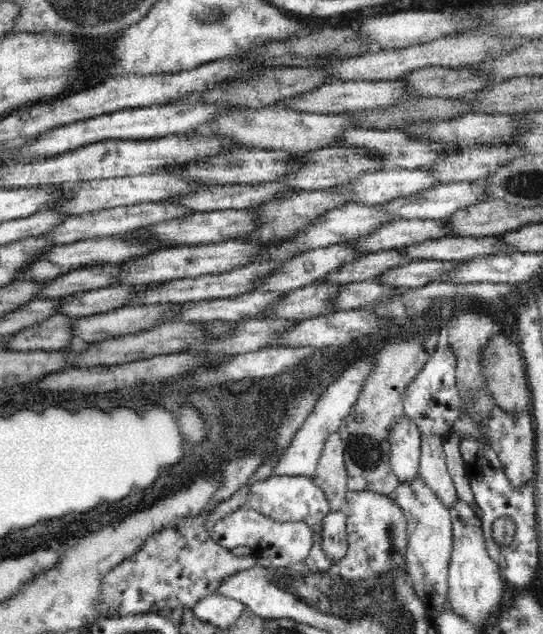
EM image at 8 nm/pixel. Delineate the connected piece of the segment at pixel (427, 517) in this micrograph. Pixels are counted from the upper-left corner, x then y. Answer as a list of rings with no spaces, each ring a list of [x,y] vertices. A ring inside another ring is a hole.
[[[420,474],[414,480],[399,482],[393,498],[407,518],[408,544],[404,554],[408,579],[421,602],[425,604],[429,617],[435,617],[448,599],[448,567],[453,543],[450,509],[423,482]]]

